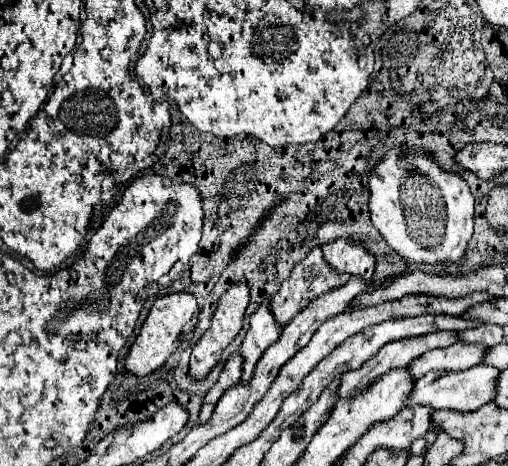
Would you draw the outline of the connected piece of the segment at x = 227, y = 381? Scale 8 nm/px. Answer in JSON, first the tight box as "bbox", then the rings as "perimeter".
{"bbox":[198,354,242,424],"perimeter":[[[234,354],[228,358],[228,362],[224,364],[224,370],[218,378],[218,382],[208,390],[204,402],[202,402],[202,410],[200,410],[200,418],[198,418],[198,424],[204,424],[204,420],[210,420],[214,408],[216,408],[216,402],[220,400],[220,396],[234,384],[240,382],[240,372],[242,372],[242,360],[240,360],[240,354]]]}

